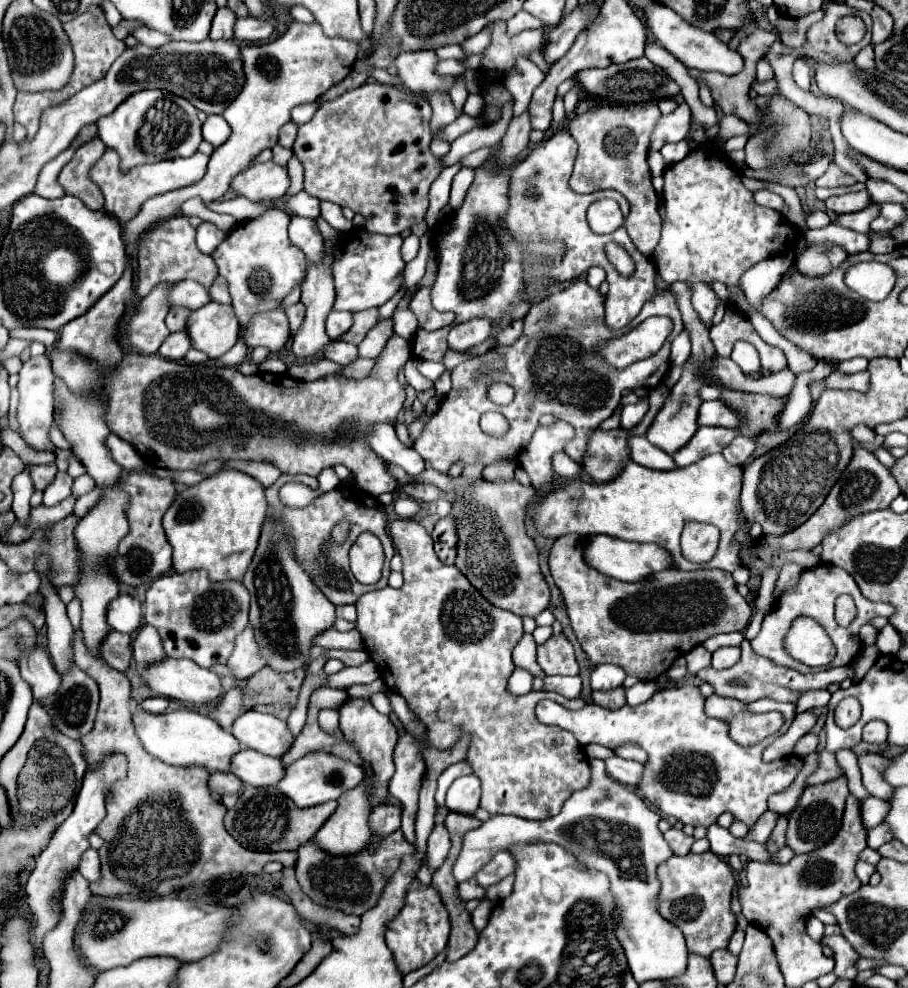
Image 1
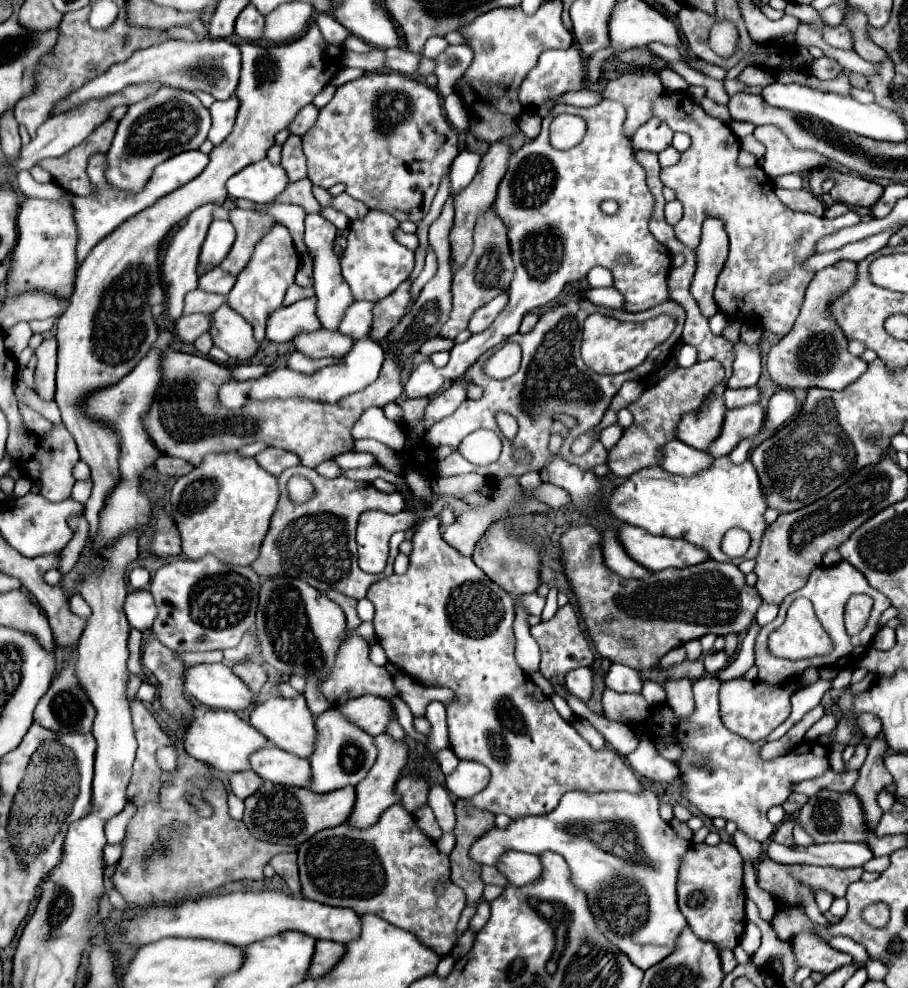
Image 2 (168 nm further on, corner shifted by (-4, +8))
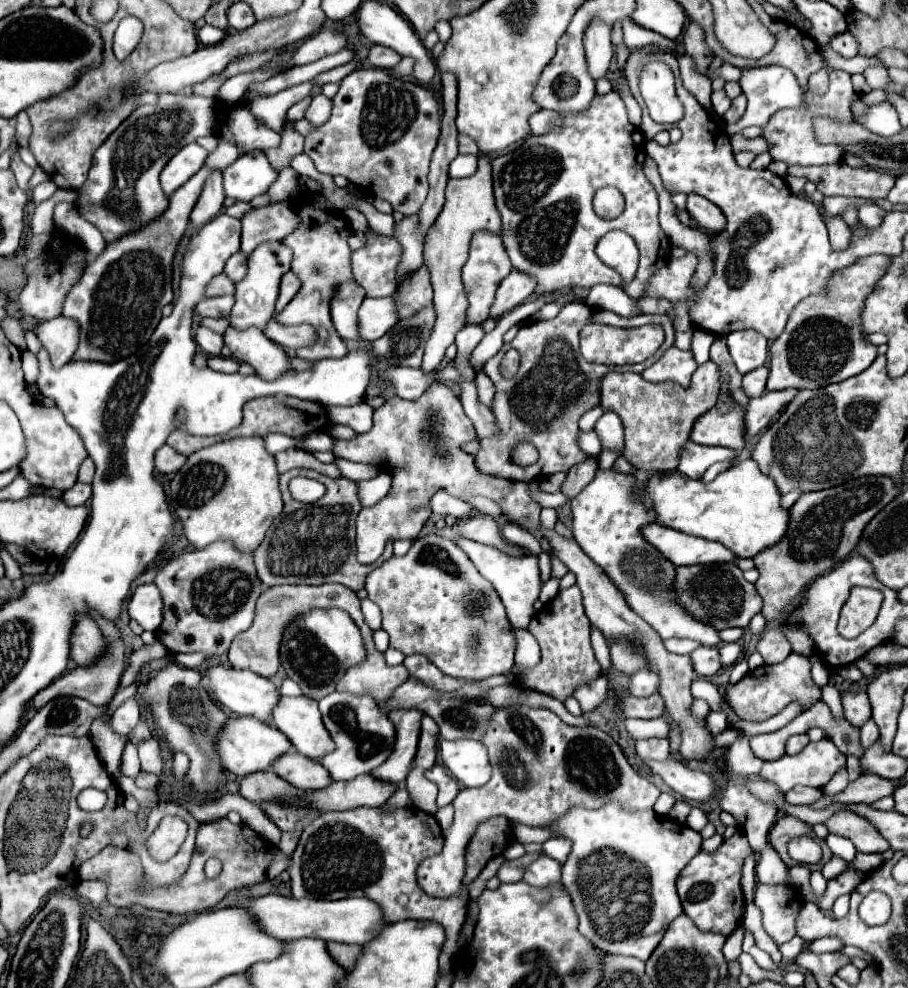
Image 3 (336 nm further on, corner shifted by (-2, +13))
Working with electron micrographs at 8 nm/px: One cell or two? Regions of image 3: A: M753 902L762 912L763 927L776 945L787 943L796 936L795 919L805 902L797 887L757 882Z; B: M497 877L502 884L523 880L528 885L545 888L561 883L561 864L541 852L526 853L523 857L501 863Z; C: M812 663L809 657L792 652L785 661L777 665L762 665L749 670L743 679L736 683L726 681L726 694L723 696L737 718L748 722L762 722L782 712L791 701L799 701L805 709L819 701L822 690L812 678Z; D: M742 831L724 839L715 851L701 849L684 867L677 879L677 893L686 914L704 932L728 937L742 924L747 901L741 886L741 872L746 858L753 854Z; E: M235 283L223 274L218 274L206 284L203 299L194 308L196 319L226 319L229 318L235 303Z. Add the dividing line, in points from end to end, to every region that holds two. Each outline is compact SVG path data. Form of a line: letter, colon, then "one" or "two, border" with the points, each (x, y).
A: one
B: two, border (542, 853), (523, 870), (523, 879)
C: one
D: one
E: two, border (232, 294), (217, 296), (203, 298)

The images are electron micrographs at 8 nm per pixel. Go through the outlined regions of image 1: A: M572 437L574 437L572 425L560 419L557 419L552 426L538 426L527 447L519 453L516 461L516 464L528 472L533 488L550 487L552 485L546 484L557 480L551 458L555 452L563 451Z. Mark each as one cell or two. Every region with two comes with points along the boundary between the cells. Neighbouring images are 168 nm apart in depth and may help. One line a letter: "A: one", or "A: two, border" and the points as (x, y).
A: one

